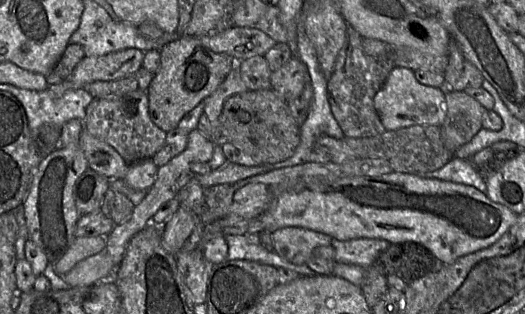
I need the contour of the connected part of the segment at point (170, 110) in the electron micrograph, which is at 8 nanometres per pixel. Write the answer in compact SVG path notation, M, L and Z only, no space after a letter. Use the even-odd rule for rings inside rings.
M188 34L160 49L160 66L148 88L148 112L152 122L165 132L175 129L182 117L209 97L223 82L236 61L229 55L216 53Z

